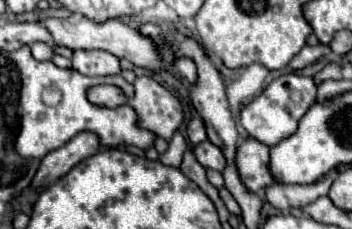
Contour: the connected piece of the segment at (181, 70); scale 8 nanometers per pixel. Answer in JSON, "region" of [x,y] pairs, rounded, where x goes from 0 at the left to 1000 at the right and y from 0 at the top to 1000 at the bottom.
{"region":[[[128,79],[128,87],[116,87],[116,105],[145,140],[151,183],[162,201],[185,201],[196,218],[298,218],[332,253],[361,253],[384,288],[423,297],[423,306],[452,306],[457,288],[469,288],[480,314],[503,306],[503,323],[514,323],[514,341],[537,341],[537,358],[548,358],[548,323],[560,323],[560,306],[548,306],[548,271],[537,271],[537,253],[526,253],[526,271],[503,271],[503,288],[491,288],[491,271],[463,271],[440,192],[418,157],[401,157],[384,122],[372,122],[349,96],[332,96],[332,87],[276,105],[253,79],[236,79],[224,105],[202,105],[190,87],[168,87],[168,79]]]}

